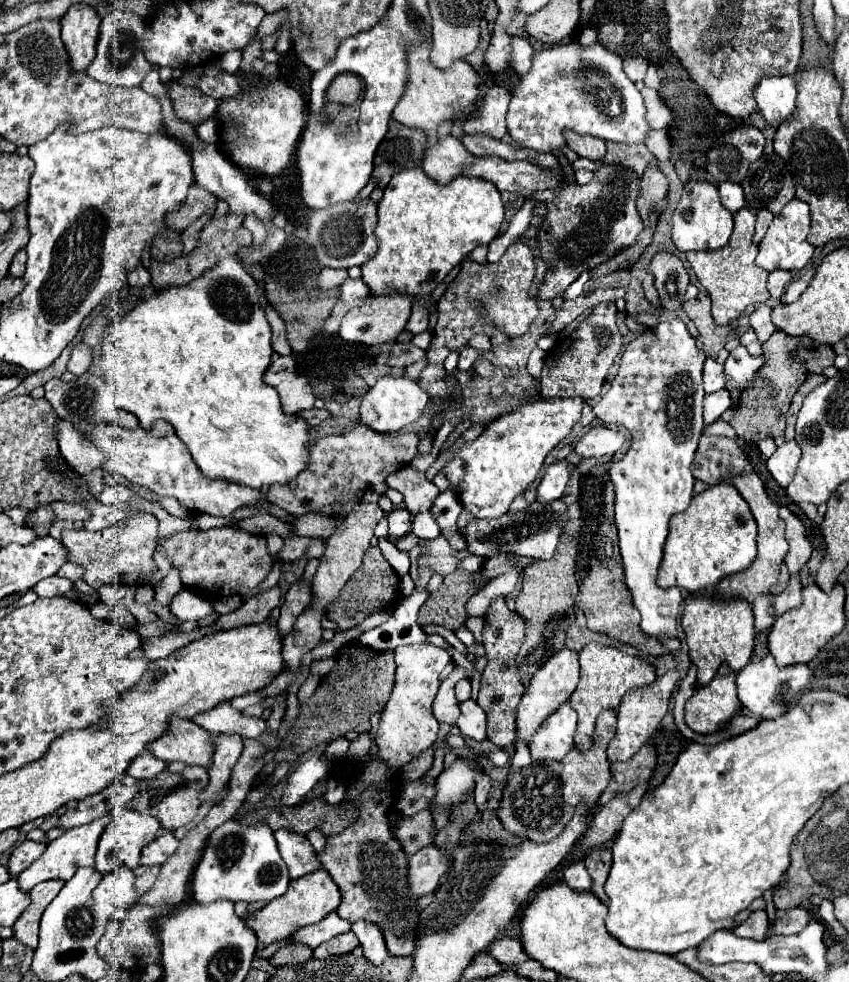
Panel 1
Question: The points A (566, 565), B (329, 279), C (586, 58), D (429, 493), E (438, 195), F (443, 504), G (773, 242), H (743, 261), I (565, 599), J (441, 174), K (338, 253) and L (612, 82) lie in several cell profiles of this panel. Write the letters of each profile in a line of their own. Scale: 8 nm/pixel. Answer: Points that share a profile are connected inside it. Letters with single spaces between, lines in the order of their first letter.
A I
B
C L
D
E
F
G
H
J
K

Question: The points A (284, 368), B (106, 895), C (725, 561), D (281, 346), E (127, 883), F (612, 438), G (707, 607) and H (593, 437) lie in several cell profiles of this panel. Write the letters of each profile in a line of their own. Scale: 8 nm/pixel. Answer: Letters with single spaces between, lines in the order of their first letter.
A
B E
C
D
F H
G

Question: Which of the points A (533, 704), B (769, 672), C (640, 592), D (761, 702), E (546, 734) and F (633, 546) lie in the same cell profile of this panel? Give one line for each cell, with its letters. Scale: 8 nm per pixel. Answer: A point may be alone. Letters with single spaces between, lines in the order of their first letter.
A
B D
C F
E

